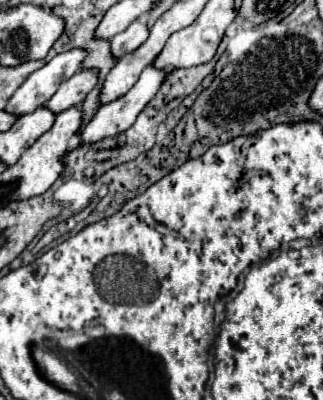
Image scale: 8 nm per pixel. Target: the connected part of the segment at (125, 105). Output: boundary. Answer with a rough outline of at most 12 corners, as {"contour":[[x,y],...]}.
{"contour":[[152,64],[82,128],[82,146],[128,130],[166,72]]}

